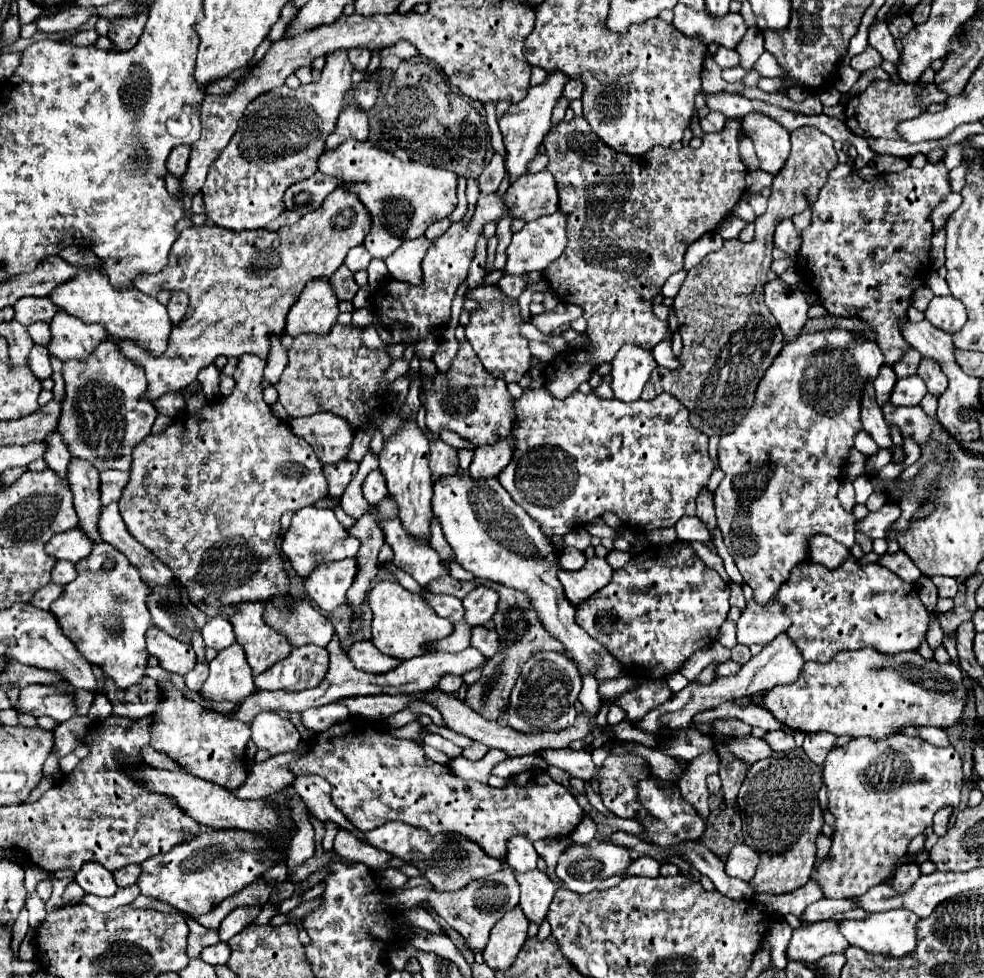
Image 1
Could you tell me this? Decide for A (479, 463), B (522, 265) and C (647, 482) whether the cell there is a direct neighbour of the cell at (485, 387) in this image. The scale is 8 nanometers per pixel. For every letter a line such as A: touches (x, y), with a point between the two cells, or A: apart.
A: touches (495, 441)
B: apart
C: touches (513, 408)

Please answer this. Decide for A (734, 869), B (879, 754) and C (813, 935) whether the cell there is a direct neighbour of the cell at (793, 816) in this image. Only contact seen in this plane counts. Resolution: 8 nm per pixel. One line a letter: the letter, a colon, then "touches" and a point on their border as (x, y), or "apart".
A: touches (758, 859)
B: touches (821, 773)
C: apart

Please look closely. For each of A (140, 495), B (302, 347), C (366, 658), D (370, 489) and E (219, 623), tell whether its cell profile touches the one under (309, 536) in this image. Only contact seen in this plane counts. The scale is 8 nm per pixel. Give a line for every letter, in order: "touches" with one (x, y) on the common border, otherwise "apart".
A: touches (304, 507)
B: apart
C: apart
D: apart
E: apart

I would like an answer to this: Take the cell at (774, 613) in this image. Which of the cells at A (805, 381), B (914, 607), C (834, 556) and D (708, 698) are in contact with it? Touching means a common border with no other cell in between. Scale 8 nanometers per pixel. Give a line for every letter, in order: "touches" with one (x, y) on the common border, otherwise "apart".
A: touches (763, 602)
B: touches (784, 611)
C: apart
D: touches (775, 638)

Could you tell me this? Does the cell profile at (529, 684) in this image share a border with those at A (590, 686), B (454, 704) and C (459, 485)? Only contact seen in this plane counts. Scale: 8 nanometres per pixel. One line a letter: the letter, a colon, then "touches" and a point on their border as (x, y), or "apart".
A: touches (581, 687)
B: touches (541, 731)
C: touches (576, 664)

